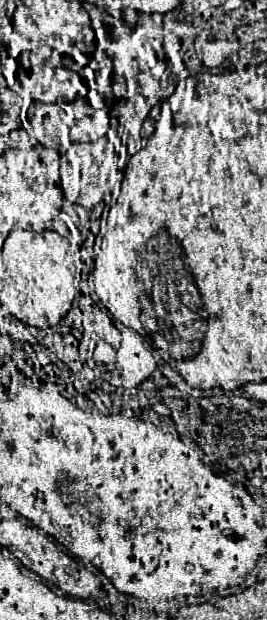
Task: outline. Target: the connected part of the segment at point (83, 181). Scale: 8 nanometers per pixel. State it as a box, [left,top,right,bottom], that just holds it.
[60,137,118,209]

